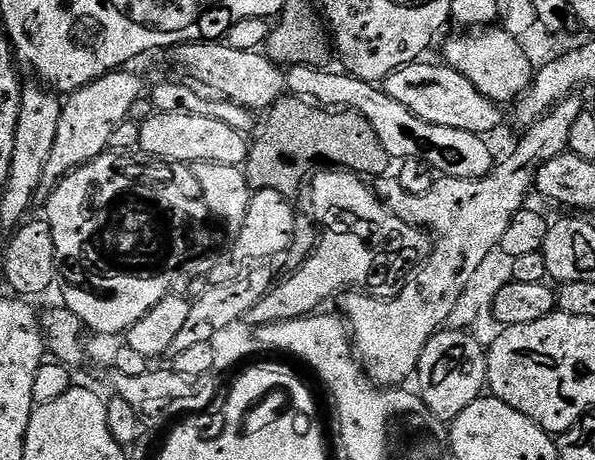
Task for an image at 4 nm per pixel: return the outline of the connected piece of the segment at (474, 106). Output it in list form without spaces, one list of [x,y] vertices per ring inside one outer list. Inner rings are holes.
[[[417,61],[407,63],[402,69],[384,80],[382,86],[394,101],[406,105],[410,113],[422,117],[422,121],[430,121],[430,125],[446,125],[450,129],[466,129],[475,135],[487,136],[500,123],[501,108],[491,103],[462,73],[443,62],[424,63]]]

